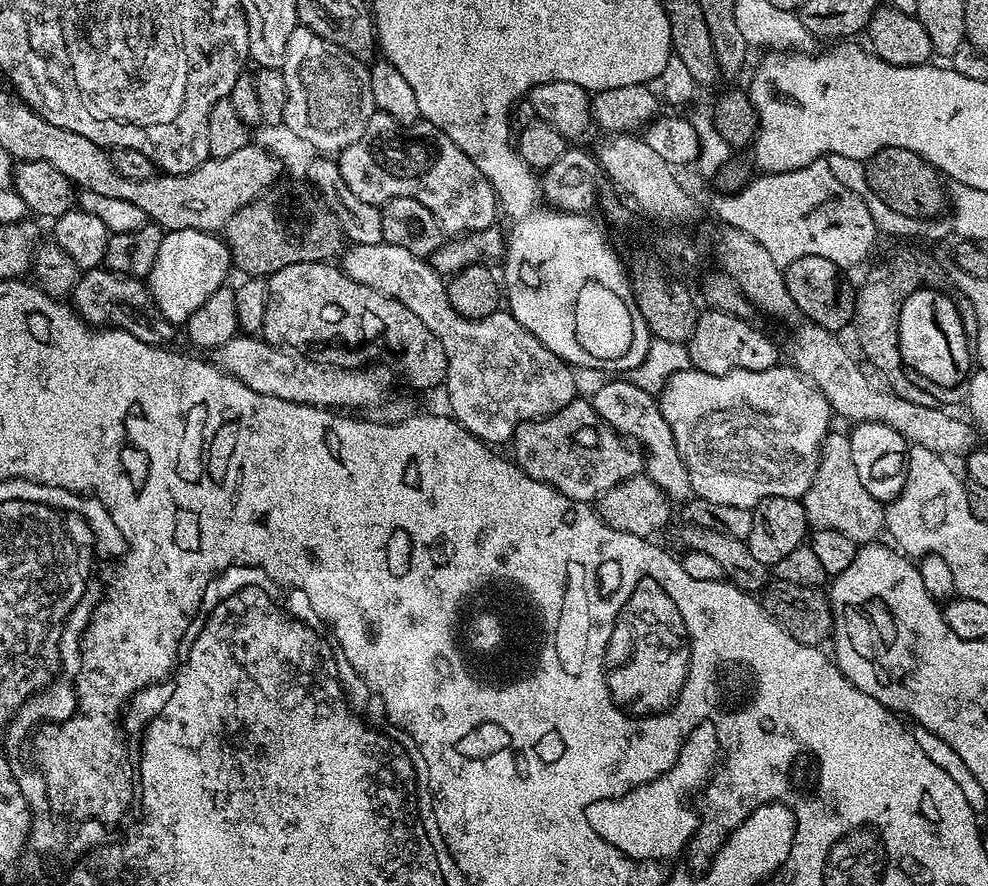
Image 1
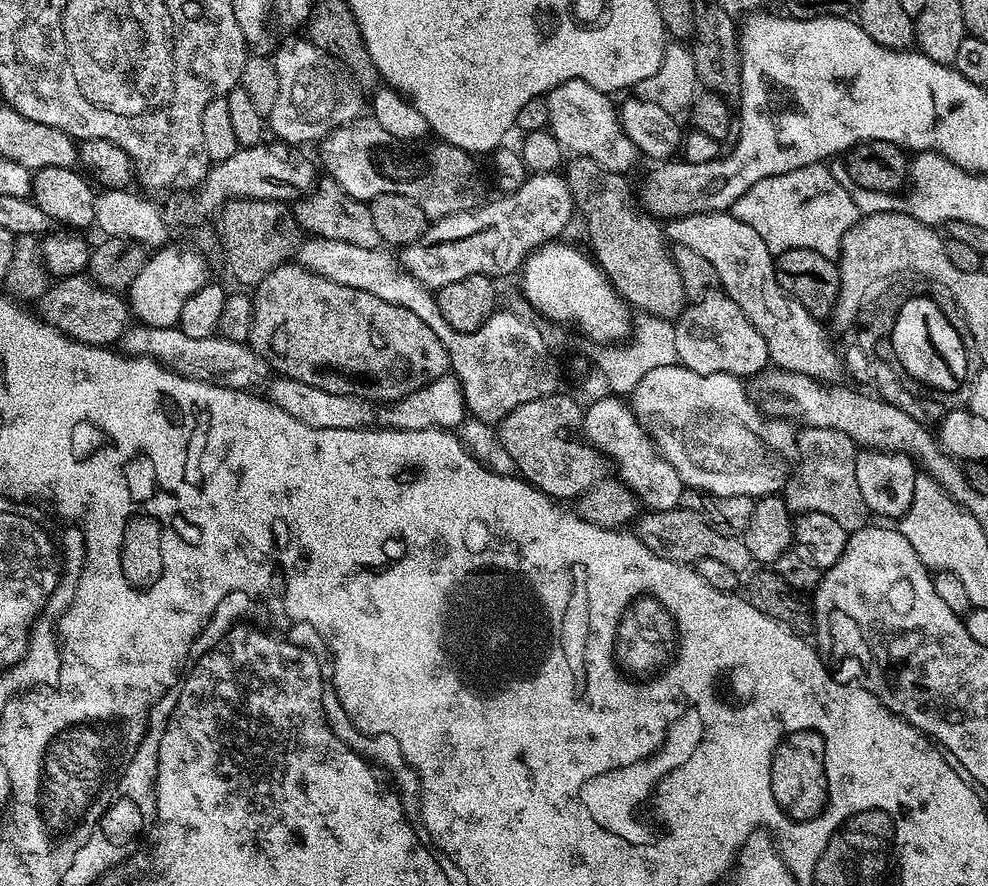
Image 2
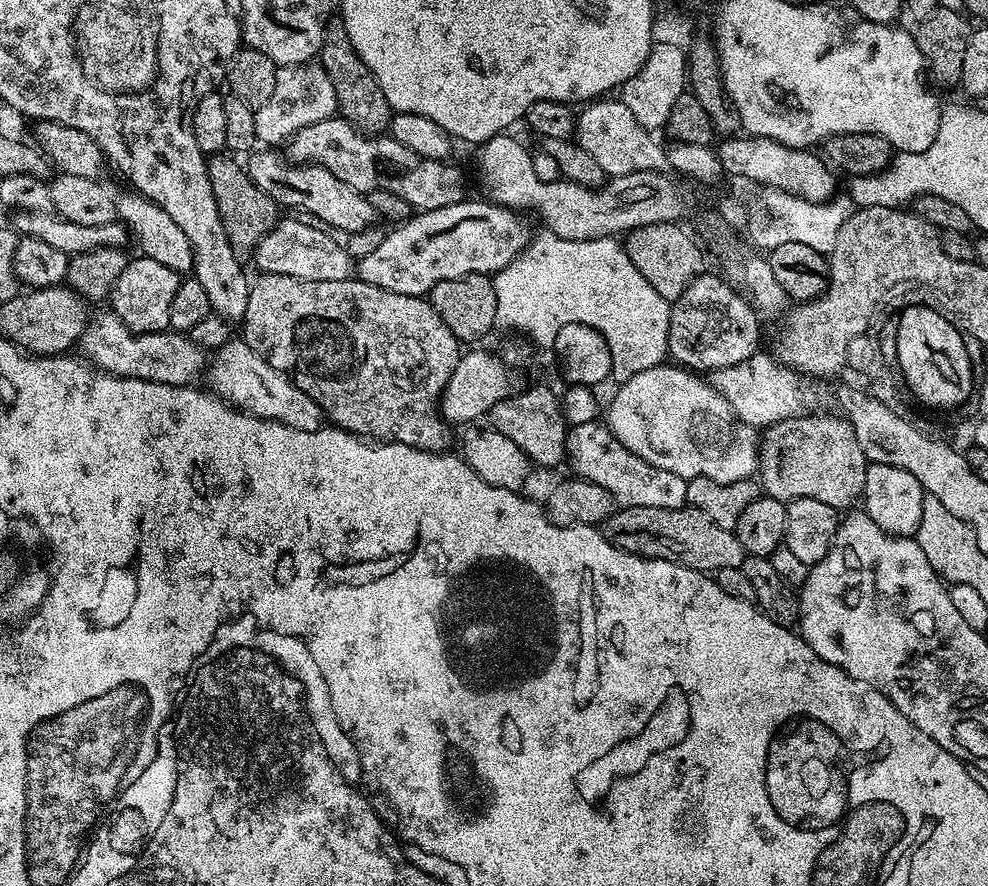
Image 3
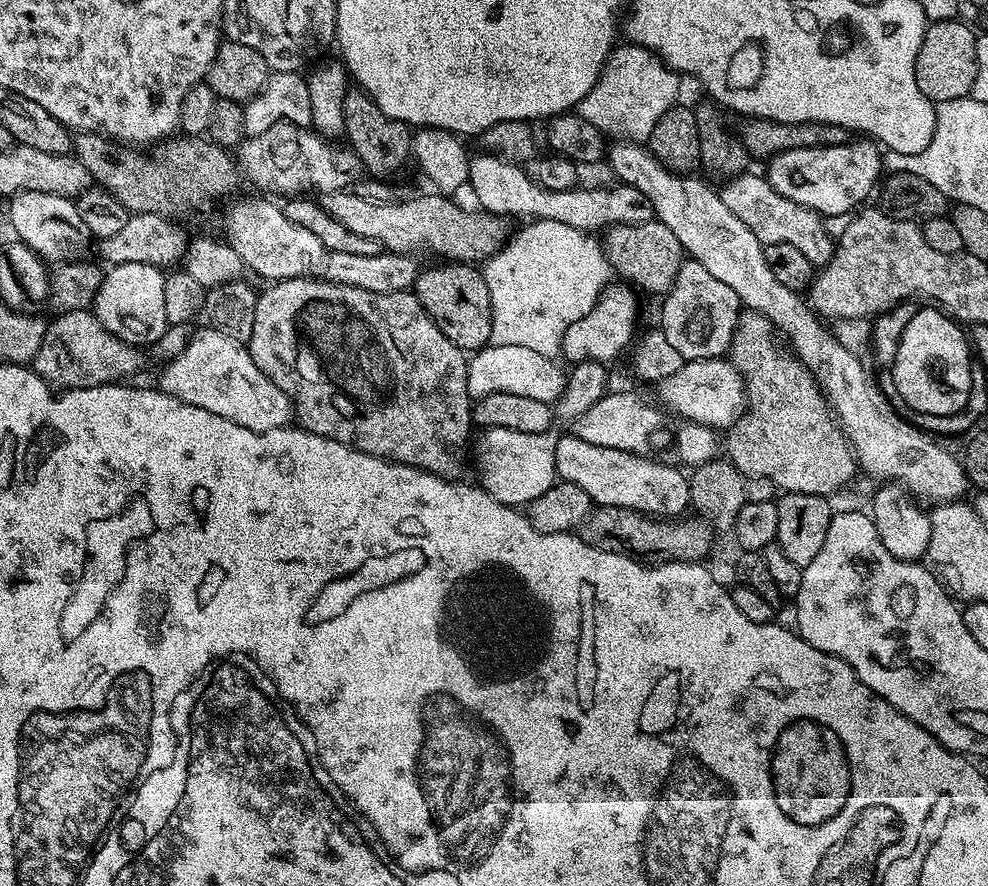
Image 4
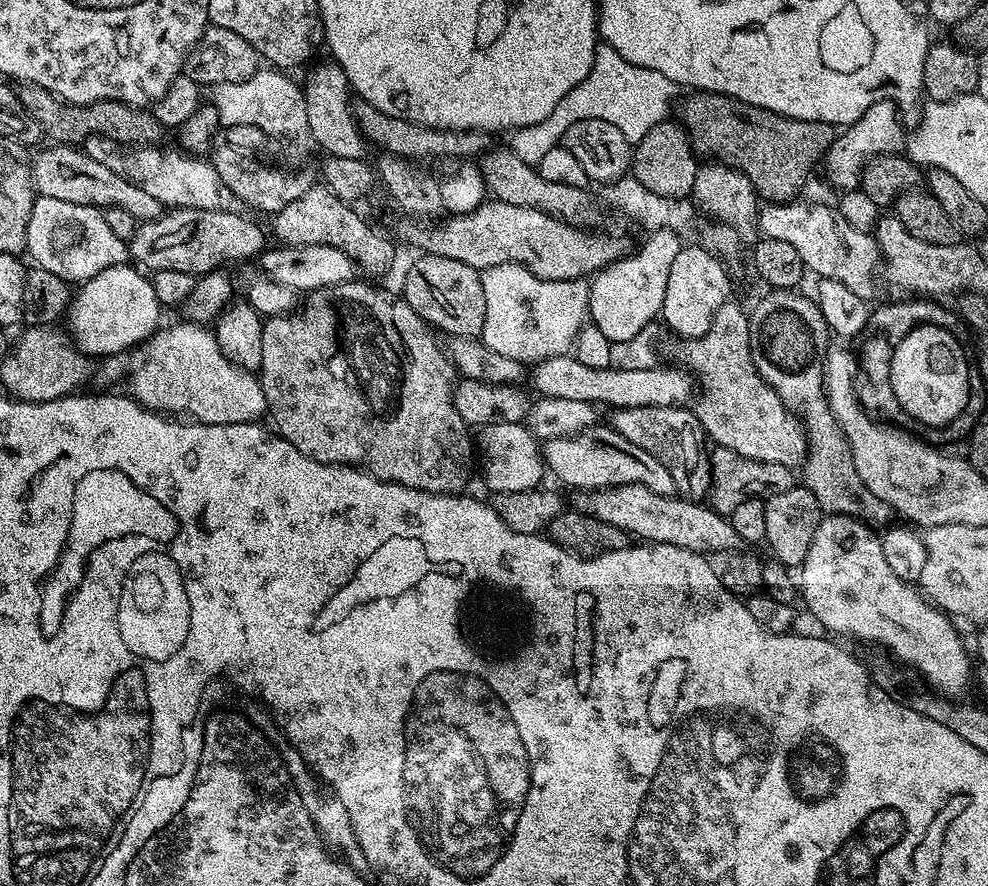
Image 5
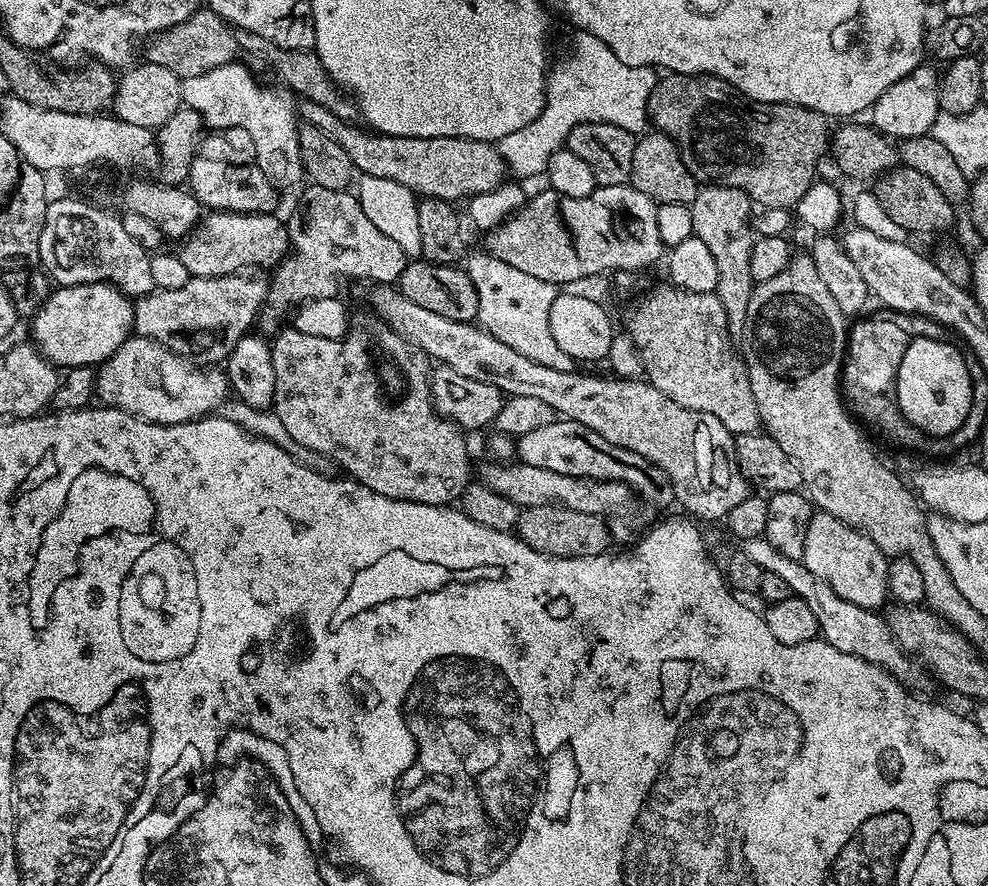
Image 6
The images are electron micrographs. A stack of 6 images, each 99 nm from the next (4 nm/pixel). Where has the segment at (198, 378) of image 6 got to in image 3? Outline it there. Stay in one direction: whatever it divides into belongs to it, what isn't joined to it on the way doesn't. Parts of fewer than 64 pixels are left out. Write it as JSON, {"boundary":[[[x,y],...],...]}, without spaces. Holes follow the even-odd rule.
{"boundary":[[[231,338],[215,349],[213,356],[216,357],[213,360],[211,357],[206,372],[206,377],[212,383],[211,391],[233,408],[239,408],[240,411],[263,420],[282,422],[294,430],[313,432],[325,427],[326,417],[318,402],[314,402],[314,398],[301,390],[285,372],[274,370],[274,366],[263,360],[244,339]]]}

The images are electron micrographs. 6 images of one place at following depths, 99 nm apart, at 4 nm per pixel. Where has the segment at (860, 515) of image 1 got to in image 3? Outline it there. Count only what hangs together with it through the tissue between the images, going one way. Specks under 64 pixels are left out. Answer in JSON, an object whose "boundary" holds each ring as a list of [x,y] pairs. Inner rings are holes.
{"boundary":[[[809,414],[796,420],[783,420],[767,429],[766,447],[760,453],[758,469],[759,483],[767,495],[785,502],[798,498],[818,498],[818,502],[826,502],[826,506],[837,510],[851,509],[855,505],[852,503],[855,500],[857,503],[863,497],[869,463],[862,454],[862,446],[858,446],[858,438],[843,416],[824,415],[828,414]]]}

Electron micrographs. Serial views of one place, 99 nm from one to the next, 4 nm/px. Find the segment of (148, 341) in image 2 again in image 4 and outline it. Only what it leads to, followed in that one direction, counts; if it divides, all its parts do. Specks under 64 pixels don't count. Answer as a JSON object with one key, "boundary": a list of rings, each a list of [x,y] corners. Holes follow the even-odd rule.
{"boundary":[[[83,308],[82,310],[70,310],[59,313],[55,317],[56,321],[48,324],[46,334],[42,338],[42,346],[38,346],[38,354],[30,365],[32,371],[42,377],[46,383],[56,390],[67,390],[70,388],[93,388],[103,384],[115,384],[123,381],[124,376],[132,376],[144,364],[144,356],[139,347],[134,344],[122,342],[122,338],[112,336],[98,322],[95,312]]]}

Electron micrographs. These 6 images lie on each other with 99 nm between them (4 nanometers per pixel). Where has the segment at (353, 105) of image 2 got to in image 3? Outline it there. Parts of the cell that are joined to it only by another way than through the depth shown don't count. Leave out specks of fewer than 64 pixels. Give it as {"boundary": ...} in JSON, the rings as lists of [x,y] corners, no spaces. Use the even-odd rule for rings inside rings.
{"boundary":[[[319,62],[286,64],[277,67],[276,72],[274,94],[264,106],[255,109],[256,138],[264,146],[280,146],[276,145],[280,143],[283,145],[298,130],[314,122],[331,120],[338,112],[334,82]]]}

